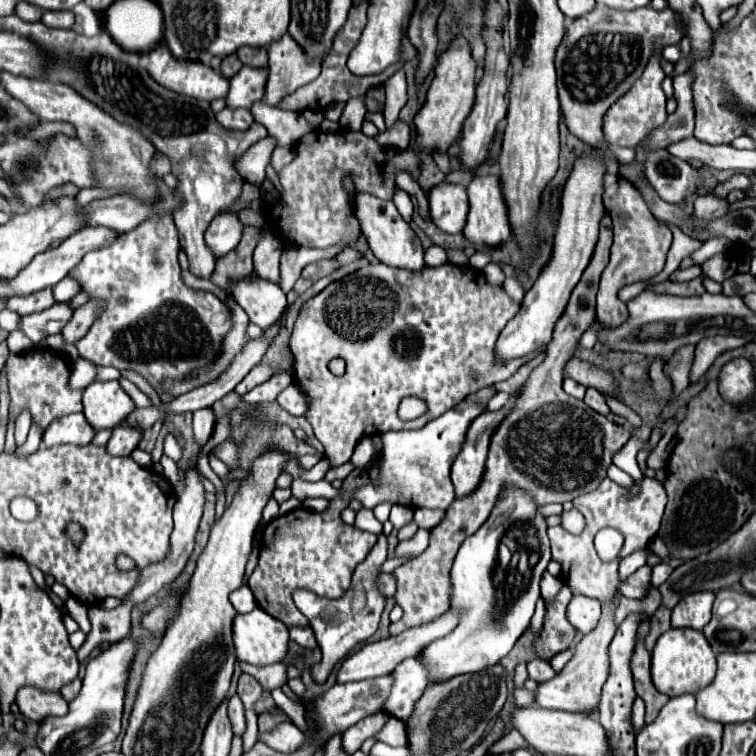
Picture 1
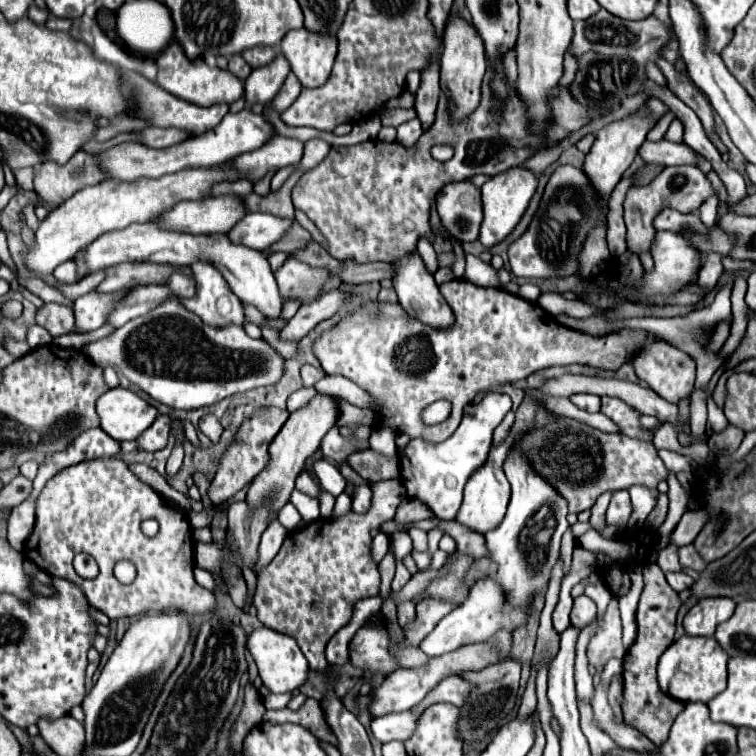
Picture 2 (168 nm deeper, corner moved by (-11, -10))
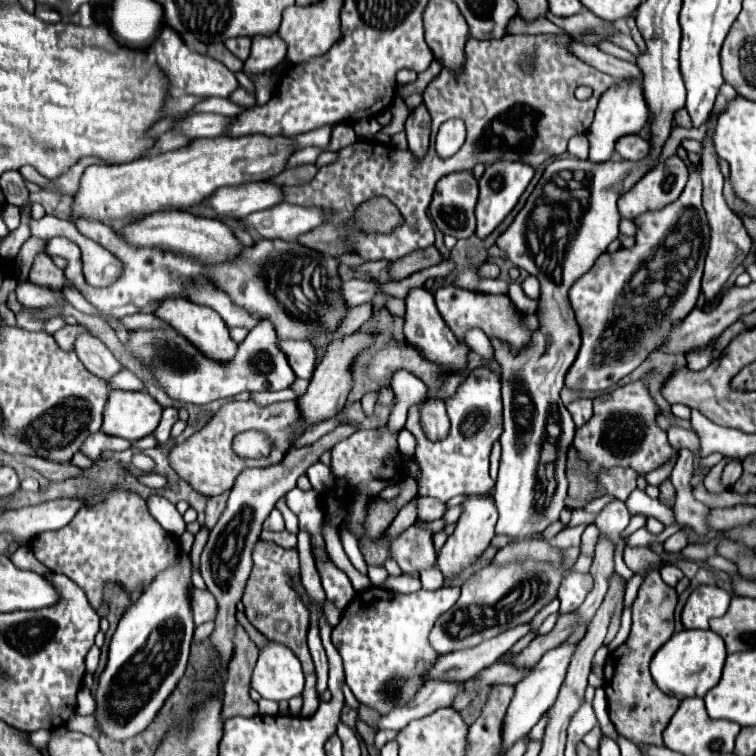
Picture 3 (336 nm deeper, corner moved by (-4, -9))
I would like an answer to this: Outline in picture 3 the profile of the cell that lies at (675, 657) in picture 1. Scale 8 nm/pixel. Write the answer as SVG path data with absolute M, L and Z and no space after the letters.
M682 630L674 634L654 654L650 662L650 674L664 694L676 696L678 700L690 696L702 698L708 690L712 690L720 682L724 660L726 660L726 648L718 634L714 634L712 630Z

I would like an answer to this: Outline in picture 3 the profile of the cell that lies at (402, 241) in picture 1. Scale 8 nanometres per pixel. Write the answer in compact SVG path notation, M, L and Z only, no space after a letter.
M410 288L406 298L404 298L404 304L406 304L406 314L404 314L404 336L406 336L406 340L410 344L418 346L420 352L424 352L424 356L430 358L432 362L448 366L450 370L462 372L466 368L468 348L460 346L460 342L456 340L456 336L452 334L452 330L448 328L448 324L440 316L440 312L436 310L434 296L424 288Z

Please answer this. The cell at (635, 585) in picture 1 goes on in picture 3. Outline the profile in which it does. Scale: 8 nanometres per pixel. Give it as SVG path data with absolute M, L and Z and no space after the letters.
M626 546L623 560L635 574L644 574L644 582L632 604L632 632L628 640L608 656L608 664L604 666L604 690L608 698L610 720L616 730L634 744L662 746L662 730L678 710L680 700L658 690L650 676L648 664L656 650L666 644L674 632L672 618L676 608L676 590L664 584L660 578L663 560L649 547Z

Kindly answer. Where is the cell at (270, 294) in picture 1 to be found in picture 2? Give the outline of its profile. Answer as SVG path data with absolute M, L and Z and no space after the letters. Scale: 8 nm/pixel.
M131 223L129 227L105 233L99 239L95 239L91 245L87 245L85 251L77 255L77 269L79 269L79 277L85 277L87 271L101 271L115 263L125 263L125 261L193 265L201 259L213 263L221 271L231 291L243 303L251 303L259 307L259 311L263 311L263 315L269 319L277 319L281 315L283 299L279 295L267 257L257 249L233 243L227 235L191 235L191 233L161 229L157 223Z

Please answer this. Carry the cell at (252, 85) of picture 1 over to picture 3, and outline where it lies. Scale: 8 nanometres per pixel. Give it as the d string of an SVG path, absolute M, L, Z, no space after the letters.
M278 34L252 38L250 58L244 62L244 74L248 78L258 78L274 70L286 58L286 44Z

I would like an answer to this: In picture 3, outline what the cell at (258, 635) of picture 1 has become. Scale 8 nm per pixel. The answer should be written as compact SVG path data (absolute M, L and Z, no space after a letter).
M266 640L266 644L260 646L258 662L252 672L252 688L262 698L276 702L302 694L304 674L296 654L280 642Z

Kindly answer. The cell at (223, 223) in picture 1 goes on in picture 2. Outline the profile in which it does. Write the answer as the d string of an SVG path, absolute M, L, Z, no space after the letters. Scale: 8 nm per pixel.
M249 213L229 231L229 237L233 243L243 243L261 251L277 243L291 225L291 219L279 219L271 213Z

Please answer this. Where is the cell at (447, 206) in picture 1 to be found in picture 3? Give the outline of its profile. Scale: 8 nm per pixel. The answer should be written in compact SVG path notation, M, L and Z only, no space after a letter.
M456 172L440 178L430 202L430 214L442 234L470 238L476 230L474 206L478 182L472 172Z

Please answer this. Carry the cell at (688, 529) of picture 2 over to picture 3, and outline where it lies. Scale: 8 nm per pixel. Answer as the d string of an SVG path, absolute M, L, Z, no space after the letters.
M724 458L714 468L710 468L710 472L708 472L706 480L704 480L704 486L706 488L716 488L716 492L724 492L726 490L726 486L720 480L720 476L722 476L722 468L724 468L727 462L728 460Z

